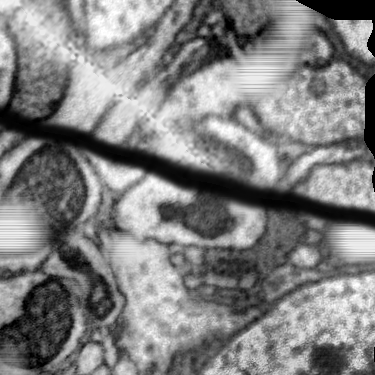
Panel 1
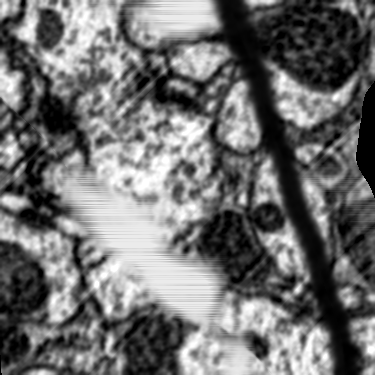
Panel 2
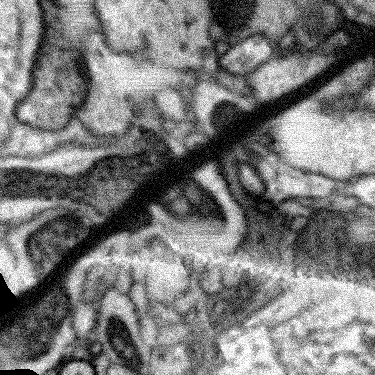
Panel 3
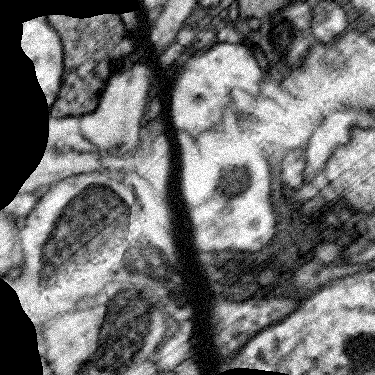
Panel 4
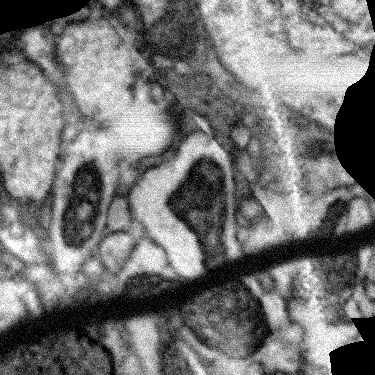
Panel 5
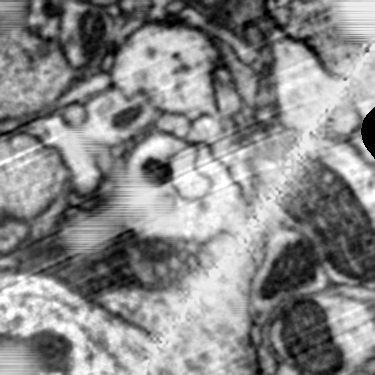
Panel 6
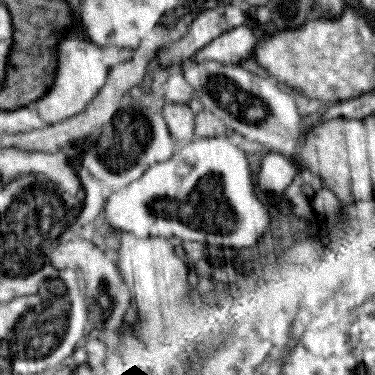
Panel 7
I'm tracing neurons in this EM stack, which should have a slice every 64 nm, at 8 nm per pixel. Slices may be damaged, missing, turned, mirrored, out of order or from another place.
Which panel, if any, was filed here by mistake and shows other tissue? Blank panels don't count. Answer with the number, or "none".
2

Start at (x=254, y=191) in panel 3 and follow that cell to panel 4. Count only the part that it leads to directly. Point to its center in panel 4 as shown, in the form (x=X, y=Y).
(x=293, y=164)

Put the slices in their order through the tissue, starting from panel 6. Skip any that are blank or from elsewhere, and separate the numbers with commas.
6, 4, 1, 7, 5, 3

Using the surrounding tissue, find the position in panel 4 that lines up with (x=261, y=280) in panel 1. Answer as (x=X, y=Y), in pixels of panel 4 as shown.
(x=279, y=280)

